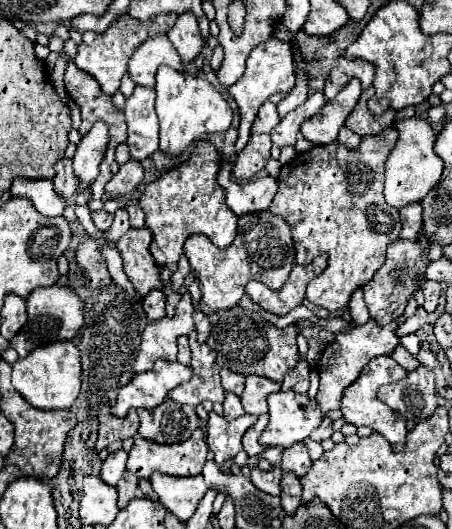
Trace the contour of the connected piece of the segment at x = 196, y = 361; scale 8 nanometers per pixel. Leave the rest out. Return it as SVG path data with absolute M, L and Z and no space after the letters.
M196 332L190 336L190 348L192 348L192 370L194 378L176 386L170 390L170 398L180 404L198 406L204 400L212 402L224 402L224 390L220 386L220 368L216 366L216 354L208 344L198 344Z

